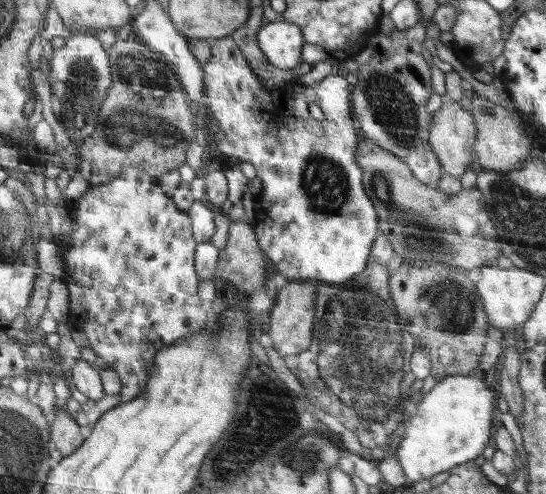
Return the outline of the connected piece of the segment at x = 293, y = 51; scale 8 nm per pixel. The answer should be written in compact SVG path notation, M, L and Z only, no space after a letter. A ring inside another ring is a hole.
M279 20L263 25L257 33L259 48L264 52L267 62L279 67L282 71L294 70L302 61L302 48L306 43L305 36L302 34L302 27L294 22Z

